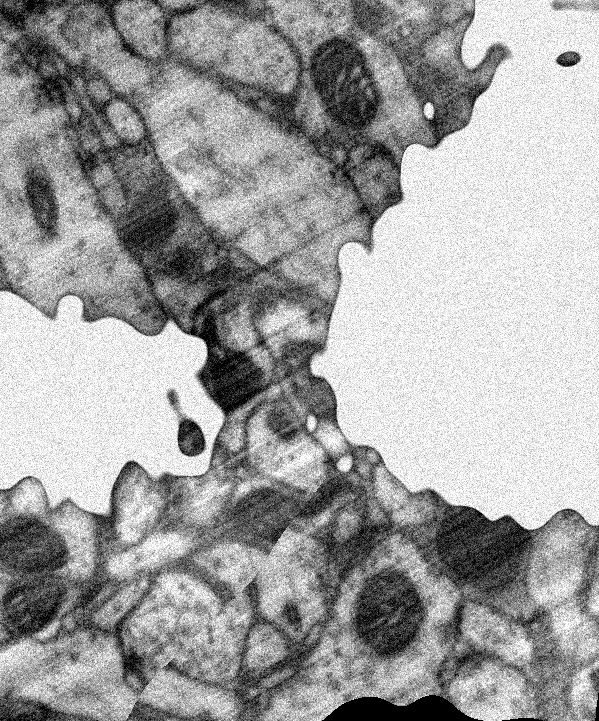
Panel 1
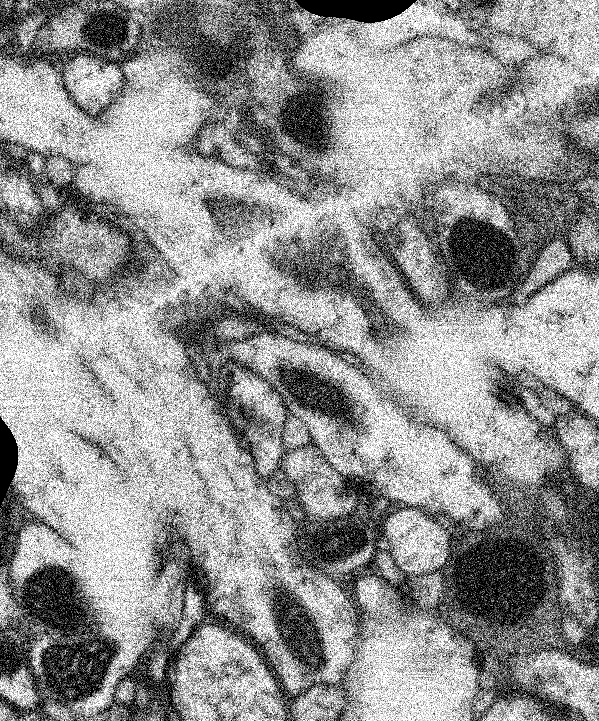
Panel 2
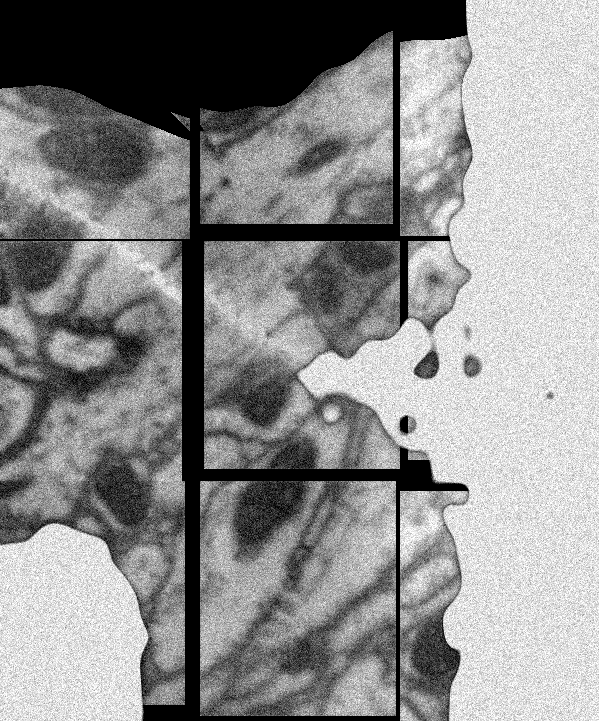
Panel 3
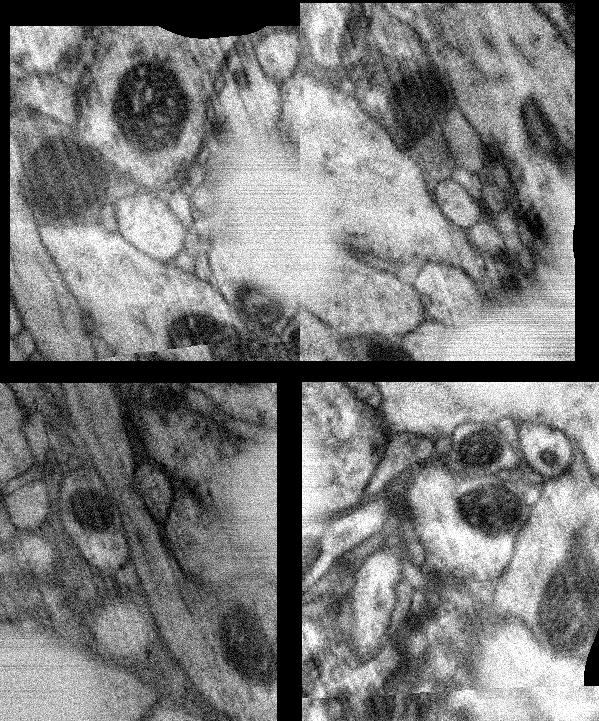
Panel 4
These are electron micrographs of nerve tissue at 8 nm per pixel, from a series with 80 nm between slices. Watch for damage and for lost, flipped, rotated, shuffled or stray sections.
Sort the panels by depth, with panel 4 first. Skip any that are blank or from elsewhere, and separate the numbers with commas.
4, 1, 3, 2

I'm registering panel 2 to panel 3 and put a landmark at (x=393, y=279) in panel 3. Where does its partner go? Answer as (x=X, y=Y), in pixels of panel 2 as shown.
(x=161, y=254)

